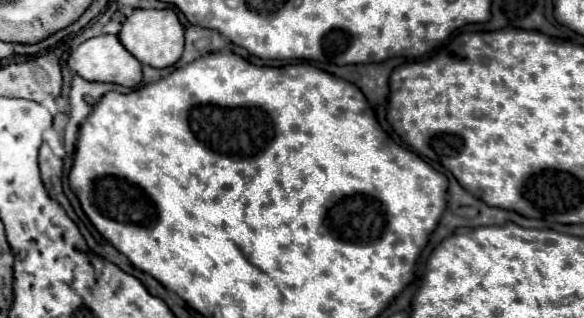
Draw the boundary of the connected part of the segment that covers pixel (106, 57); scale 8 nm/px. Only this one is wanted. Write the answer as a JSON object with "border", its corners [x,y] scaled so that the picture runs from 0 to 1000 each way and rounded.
{"border":[[[161,113],[154,126],[147,126],[144,138],[137,138],[130,157],[120,164],[116,182],[116,208],[140,239],[144,252],[154,258],[195,258],[216,277],[229,277],[243,258],[243,201],[236,189],[229,189],[229,176],[223,176],[223,164],[216,164],[216,151],[209,151],[209,132],[202,126],[202,113]]]}

